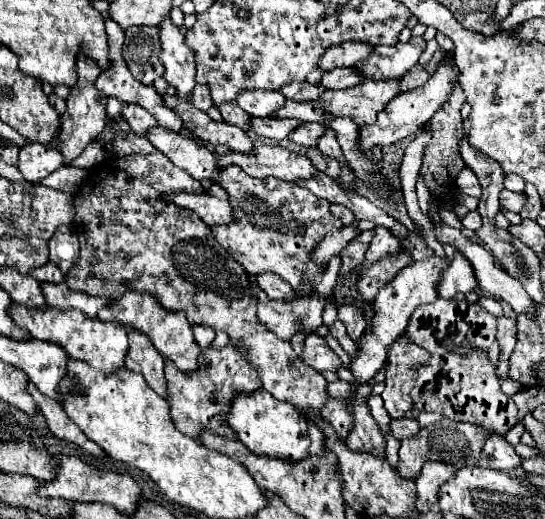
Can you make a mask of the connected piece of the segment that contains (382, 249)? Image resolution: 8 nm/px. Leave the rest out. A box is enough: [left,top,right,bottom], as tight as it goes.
[360,228,400,272]

